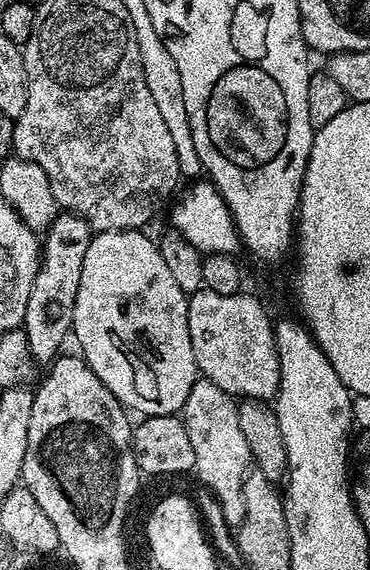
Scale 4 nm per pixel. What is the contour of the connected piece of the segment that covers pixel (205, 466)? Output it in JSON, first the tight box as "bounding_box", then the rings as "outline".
{"bounding_box":[183,377,251,529],"outline":[[[198,377],[187,393],[183,420],[195,453],[193,471],[201,483],[217,498],[221,515],[235,529],[243,521],[243,481],[251,467],[247,437],[239,429],[238,400],[210,379]]]}

